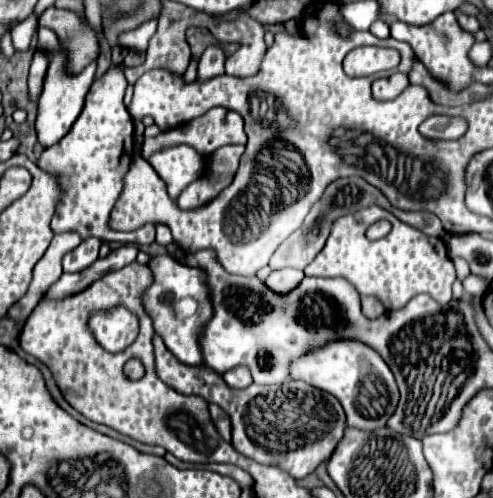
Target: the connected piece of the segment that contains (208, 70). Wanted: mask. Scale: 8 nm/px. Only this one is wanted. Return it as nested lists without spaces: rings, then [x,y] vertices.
[[[210,45],[206,47],[206,51],[200,57],[198,63],[198,79],[212,79],[216,75],[224,73],[224,61],[226,61],[226,53],[218,47],[218,45]]]

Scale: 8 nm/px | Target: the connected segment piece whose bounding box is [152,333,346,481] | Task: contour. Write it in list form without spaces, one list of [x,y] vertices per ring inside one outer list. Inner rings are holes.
[[[156,333],[152,337],[152,345],[158,379],[182,395],[200,395],[208,403],[214,401],[220,405],[232,419],[234,449],[260,465],[276,465],[300,481],[332,455],[344,435],[344,409],[340,401],[326,391],[320,391],[304,381],[286,381],[278,387],[252,383],[246,389],[232,389],[220,373],[206,365],[182,365]]]

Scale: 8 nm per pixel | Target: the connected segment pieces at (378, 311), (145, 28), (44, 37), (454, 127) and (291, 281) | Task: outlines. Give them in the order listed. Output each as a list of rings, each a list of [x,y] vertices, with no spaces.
[[[362,297],[362,313],[364,313],[366,317],[374,319],[374,317],[384,315],[386,311],[384,311],[382,303],[380,303],[376,297]]]
[[[148,21],[148,23],[140,25],[138,29],[124,33],[120,37],[120,43],[122,43],[122,47],[128,47],[128,49],[146,49],[154,31],[156,31],[156,21]]]
[[[40,27],[38,29],[38,49],[44,51],[46,55],[54,53],[54,49],[58,49],[58,37],[54,37],[54,31],[46,29],[46,27]]]
[[[434,115],[426,119],[420,125],[420,133],[428,139],[458,139],[465,134],[467,122],[460,117],[444,117],[444,115]]]
[[[278,269],[278,271],[272,271],[264,283],[266,287],[274,289],[274,293],[288,293],[290,289],[298,287],[302,279],[304,279],[304,273],[298,269]]]

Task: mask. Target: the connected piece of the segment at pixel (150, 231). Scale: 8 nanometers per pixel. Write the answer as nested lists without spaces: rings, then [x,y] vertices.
[[[110,69],[106,75],[96,79],[70,133],[62,139],[62,143],[44,149],[42,157],[38,159],[38,167],[56,175],[62,188],[62,199],[58,201],[52,217],[54,233],[76,231],[82,235],[82,239],[98,237],[108,243],[154,243],[154,225],[144,225],[136,231],[114,231],[108,225],[110,211],[120,197],[122,179],[132,163],[130,159],[134,149],[134,123],[124,105],[124,89],[126,79],[120,69]]]

